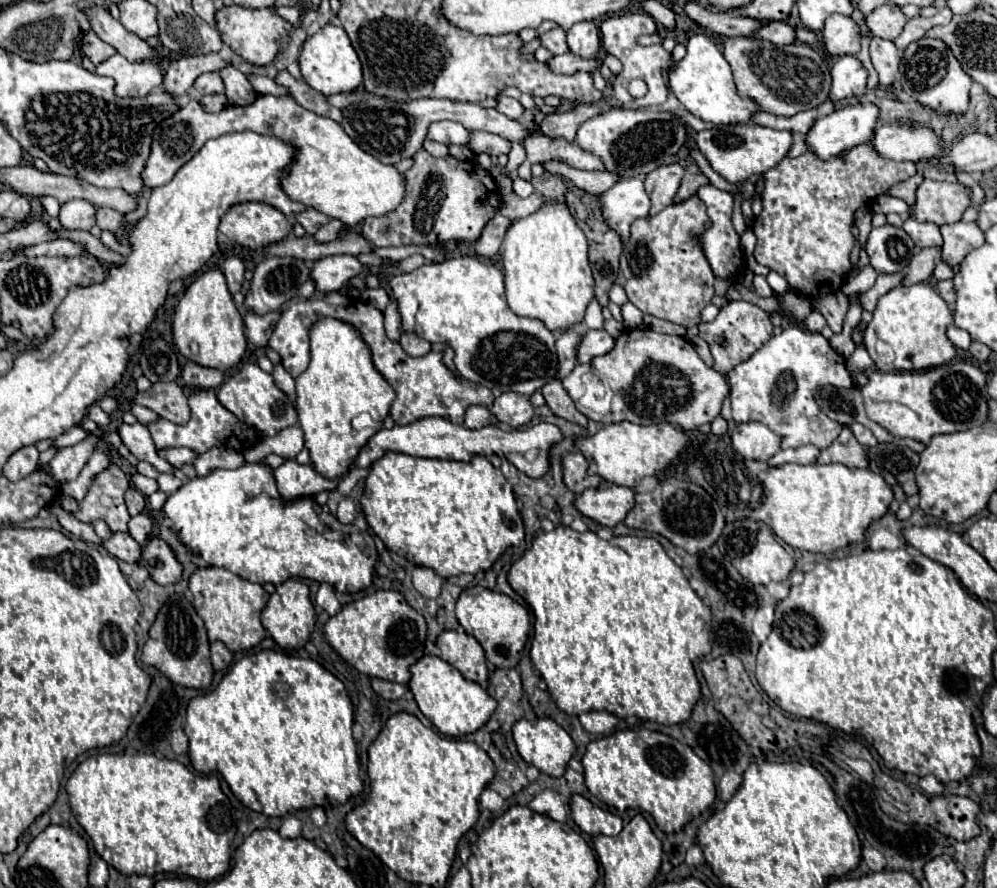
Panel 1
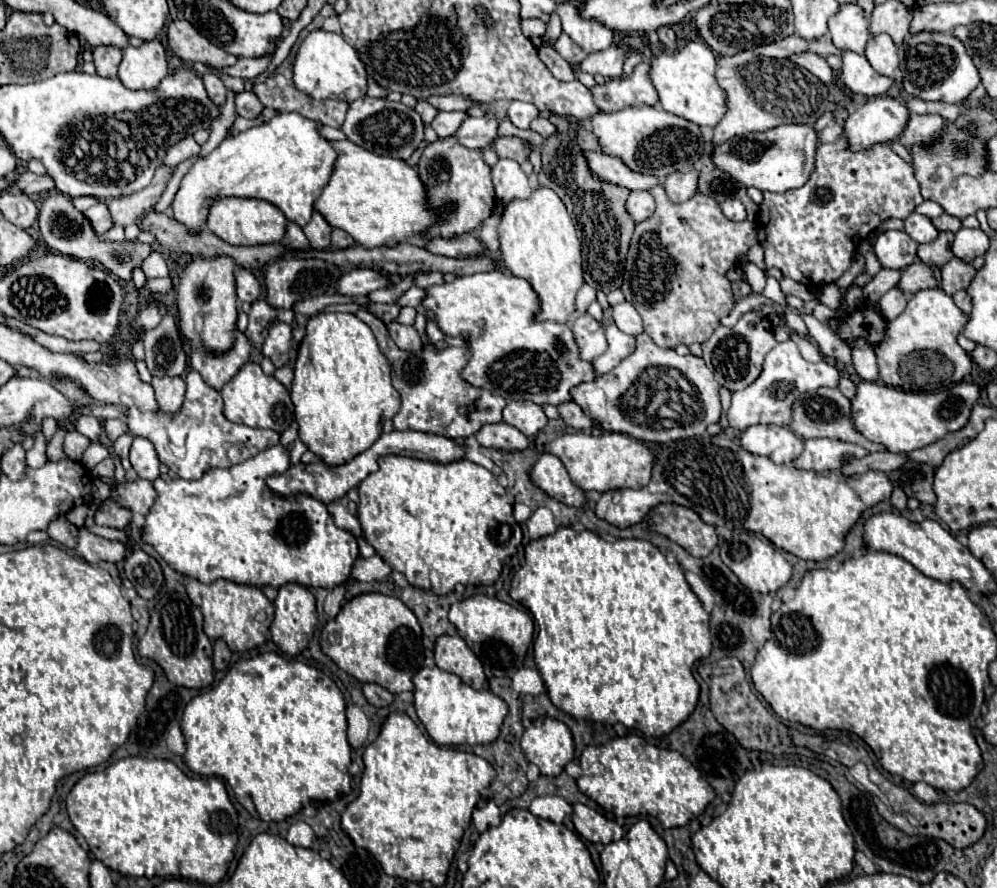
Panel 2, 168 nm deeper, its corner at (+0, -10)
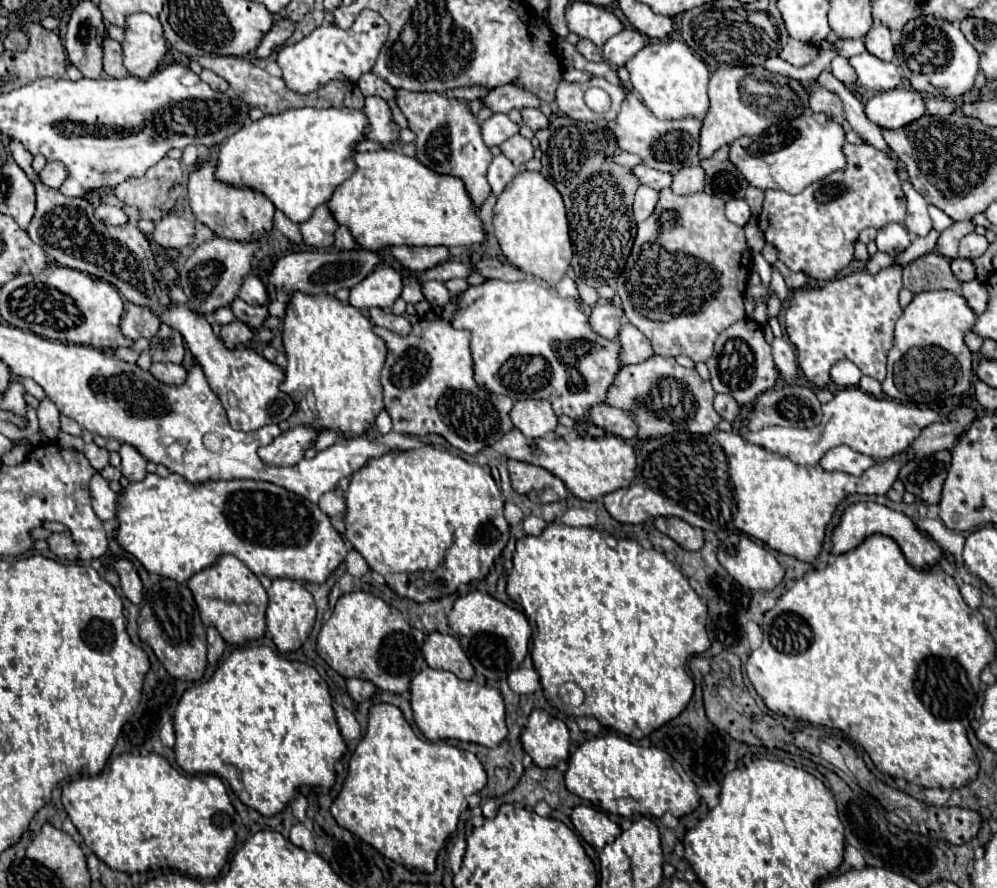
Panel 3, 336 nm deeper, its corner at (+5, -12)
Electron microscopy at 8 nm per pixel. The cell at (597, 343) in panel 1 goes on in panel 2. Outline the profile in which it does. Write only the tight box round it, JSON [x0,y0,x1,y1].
[592,324,636,376]

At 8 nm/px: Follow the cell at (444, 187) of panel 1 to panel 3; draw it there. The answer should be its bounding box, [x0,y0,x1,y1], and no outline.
[395,88,491,208]

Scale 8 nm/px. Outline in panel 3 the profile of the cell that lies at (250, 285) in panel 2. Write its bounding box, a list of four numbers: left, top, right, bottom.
[239,276,267,306]

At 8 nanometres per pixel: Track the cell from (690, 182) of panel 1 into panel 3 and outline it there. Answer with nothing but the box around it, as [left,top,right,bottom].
[701,146,749,200]

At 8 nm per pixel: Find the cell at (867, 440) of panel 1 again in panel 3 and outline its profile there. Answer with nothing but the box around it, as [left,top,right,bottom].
[821,446,877,476]

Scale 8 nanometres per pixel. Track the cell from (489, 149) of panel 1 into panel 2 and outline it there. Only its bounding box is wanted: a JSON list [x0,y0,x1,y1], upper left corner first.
[494,138,530,162]

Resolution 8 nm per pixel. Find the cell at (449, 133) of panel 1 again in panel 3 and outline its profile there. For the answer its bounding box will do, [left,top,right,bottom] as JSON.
[481,114,519,146]

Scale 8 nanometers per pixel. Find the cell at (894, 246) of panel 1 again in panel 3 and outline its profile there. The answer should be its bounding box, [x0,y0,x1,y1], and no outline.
[875,222,911,254]

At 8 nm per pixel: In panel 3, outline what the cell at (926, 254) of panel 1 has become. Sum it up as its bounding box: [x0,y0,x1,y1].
[937,220,975,260]

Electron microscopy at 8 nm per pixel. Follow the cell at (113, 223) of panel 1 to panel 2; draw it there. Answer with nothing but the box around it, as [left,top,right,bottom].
[108,166,172,226]

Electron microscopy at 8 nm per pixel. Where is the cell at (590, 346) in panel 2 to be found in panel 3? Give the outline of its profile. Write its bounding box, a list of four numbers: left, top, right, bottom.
[589,302,623,340]

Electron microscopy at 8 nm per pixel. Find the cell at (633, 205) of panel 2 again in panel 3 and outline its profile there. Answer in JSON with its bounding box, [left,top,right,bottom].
[633,184,659,222]

